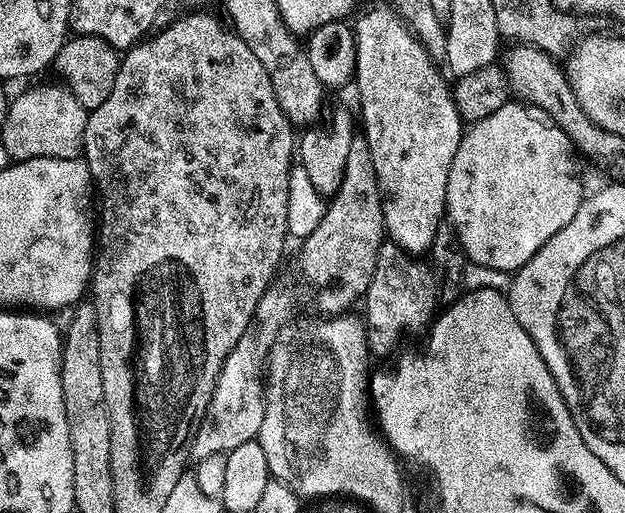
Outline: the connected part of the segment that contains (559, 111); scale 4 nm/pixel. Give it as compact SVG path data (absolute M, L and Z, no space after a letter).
M517 44L513 47L515 48L510 58L504 62L504 70L509 77L510 89L515 98L544 109L552 117L554 124L573 141L577 152L590 159L594 153L594 143L602 143L602 135L607 131L591 122L579 106L566 79L565 70L551 56L530 44Z

